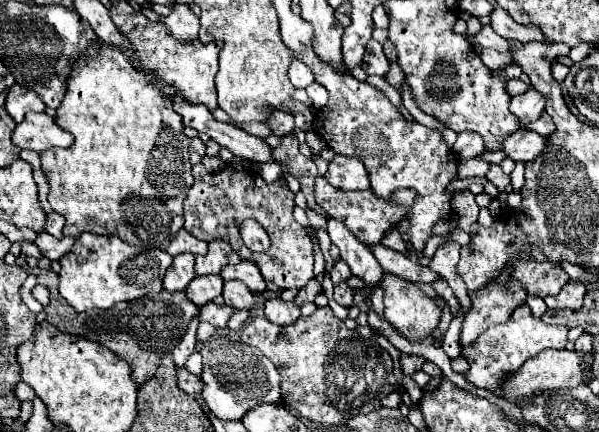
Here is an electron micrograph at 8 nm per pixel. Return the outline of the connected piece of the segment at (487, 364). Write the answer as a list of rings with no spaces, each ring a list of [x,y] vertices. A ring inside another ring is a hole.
[[[523,304],[513,310],[509,322],[491,326],[481,334],[471,346],[462,348],[461,355],[465,356],[471,364],[465,378],[475,384],[477,388],[485,388],[493,394],[501,394],[499,380],[505,372],[517,370],[527,358],[537,356],[543,348],[565,348],[567,344],[567,328],[565,326],[551,326],[539,318],[533,318],[529,308]]]

